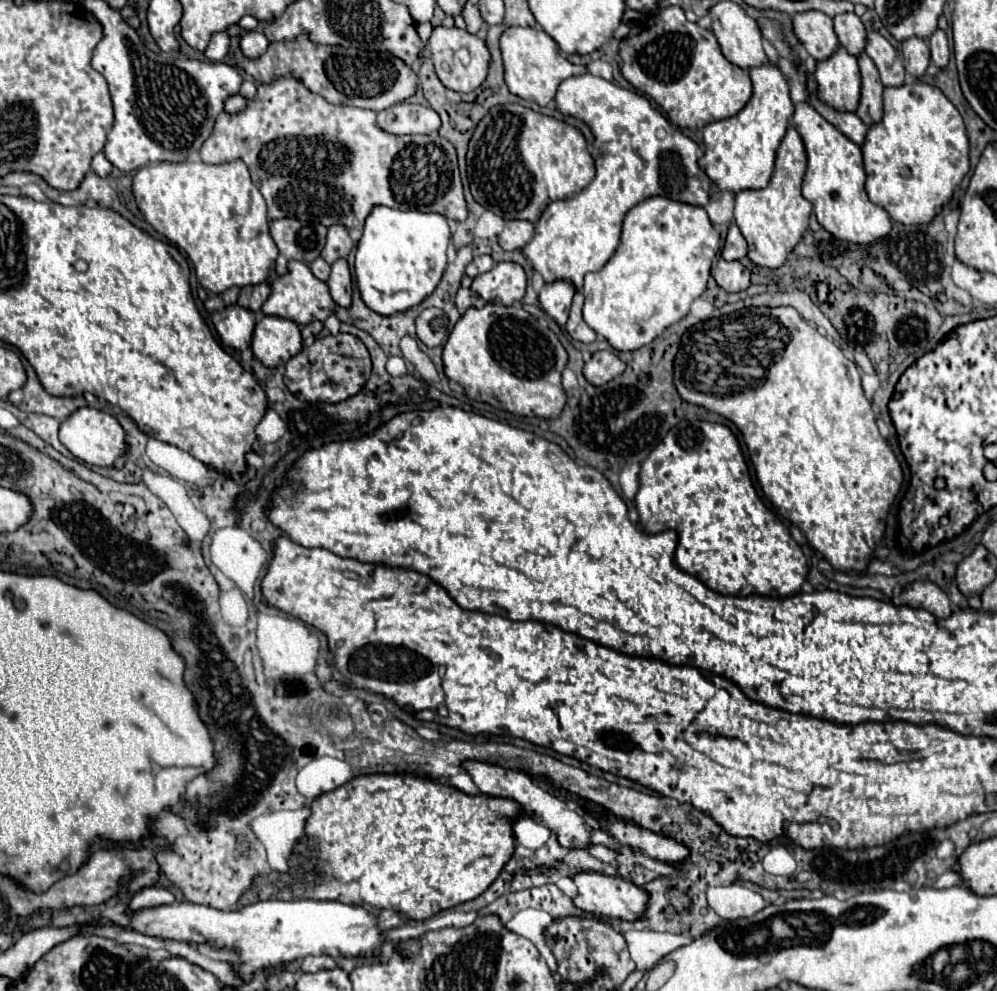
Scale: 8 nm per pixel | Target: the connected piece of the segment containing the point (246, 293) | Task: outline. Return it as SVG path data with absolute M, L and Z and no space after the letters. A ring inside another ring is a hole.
M259 283L259 285L247 285L241 289L239 293L239 305L253 311L253 313L259 313L261 311L261 305L265 303L265 299L269 297L271 289L267 283Z

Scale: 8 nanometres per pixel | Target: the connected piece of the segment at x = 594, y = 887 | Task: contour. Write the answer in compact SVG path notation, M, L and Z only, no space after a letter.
M579 871L571 879L577 885L577 897L573 897L573 905L587 913L633 921L645 911L647 893L643 889L639 889L633 881L627 881L621 877L611 877L611 875L597 873L597 871Z

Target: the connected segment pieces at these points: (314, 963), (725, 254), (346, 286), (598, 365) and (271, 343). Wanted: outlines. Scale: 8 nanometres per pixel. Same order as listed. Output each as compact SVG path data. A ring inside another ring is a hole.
M319 955L319 957L305 957L301 961L301 971L307 973L307 971L321 971L321 969L333 969L337 965L337 961L333 957L327 957L327 955Z
M731 225L729 227L729 235L727 235L727 241L725 241L725 247L721 251L721 257L725 261L739 261L747 255L747 241L743 239L741 231L737 225Z
M337 259L331 265L331 275L327 279L327 287L331 291L333 301L339 307L349 307L351 305L351 291L353 291L353 283L351 283L351 271L347 265L347 259Z
M597 351L593 353L591 361L585 363L583 375L593 385L605 385L607 381L615 379L625 371L625 363L611 351Z
M265 315L253 331L251 349L267 367L285 365L301 351L301 329L291 319Z

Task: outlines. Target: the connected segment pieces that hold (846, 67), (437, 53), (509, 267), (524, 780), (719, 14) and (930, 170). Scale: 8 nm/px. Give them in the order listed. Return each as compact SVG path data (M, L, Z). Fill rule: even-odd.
M841 45L835 53L817 63L815 69L817 95L827 105L841 111L855 111L859 103L861 73L857 67L857 57L847 53Z
M435 27L431 37L429 37L429 49L431 49L431 59L435 65L435 73L439 77L439 81L453 91L461 91L461 93L471 93L473 89L477 89L485 77L487 77L487 69L489 69L489 51L483 43L483 39L467 33L465 29L459 27ZM461 51L467 51L465 55L459 55ZM463 57L467 61L463 61Z
M497 263L491 271L481 273L473 279L471 289L489 303L513 305L525 295L527 277L517 263Z
M463 761L461 765L467 771L467 775L473 779L473 783L479 787L481 793L491 795L491 797L515 799L517 803L523 805L527 815L533 815L533 819L537 823L553 829L563 847L587 847L591 843L591 833L593 831L591 831L591 825L589 825L587 817L579 809L567 805L561 797L551 795L541 785L535 785L535 781L531 777L527 777L527 773L515 771L515 769L503 769L501 765L491 765L487 761Z
M719 1L709 11L709 17L713 19L711 31L715 33L723 55L731 63L745 71L769 63L761 45L763 35L757 21L747 17L737 3Z
M909 79L901 87L885 87L883 119L867 129L863 165L867 171L865 189L869 199L881 205L893 221L903 225L929 223L937 215L937 209L951 199L955 187L969 171L969 141L959 111L935 85Z

